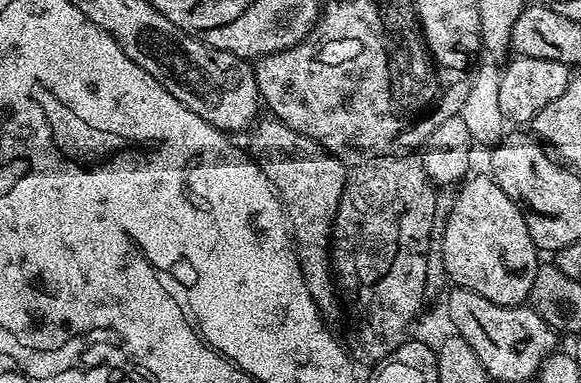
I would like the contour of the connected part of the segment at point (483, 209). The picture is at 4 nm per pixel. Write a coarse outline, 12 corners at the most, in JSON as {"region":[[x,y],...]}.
{"region":[[490,174],[458,188],[444,261],[454,286],[526,304],[541,255]]}

